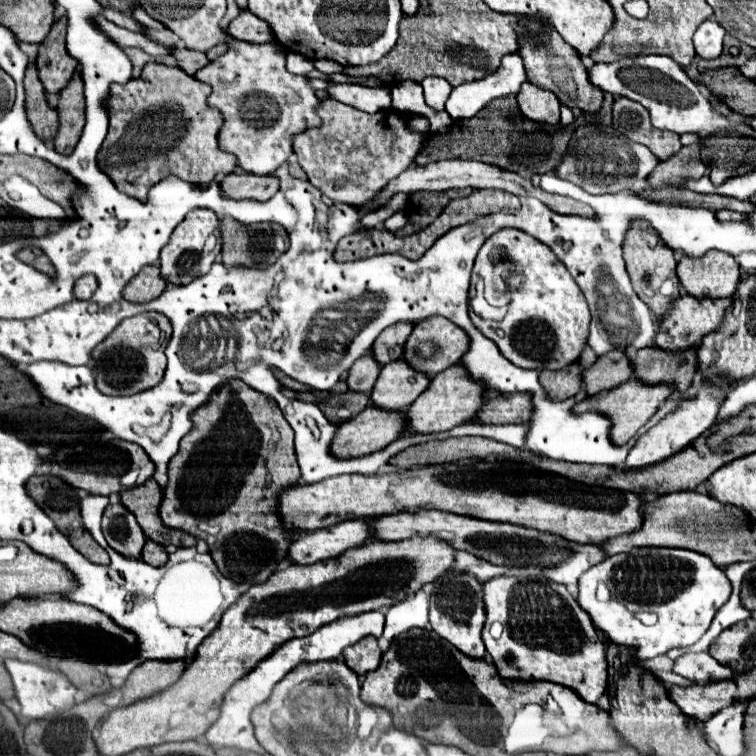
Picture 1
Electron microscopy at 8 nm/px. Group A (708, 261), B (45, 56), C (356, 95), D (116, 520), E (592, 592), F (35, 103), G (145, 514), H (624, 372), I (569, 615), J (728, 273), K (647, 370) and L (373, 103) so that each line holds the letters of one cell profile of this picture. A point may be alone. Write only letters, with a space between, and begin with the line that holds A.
A J
B
C L
D
E
F
G
H
I
K

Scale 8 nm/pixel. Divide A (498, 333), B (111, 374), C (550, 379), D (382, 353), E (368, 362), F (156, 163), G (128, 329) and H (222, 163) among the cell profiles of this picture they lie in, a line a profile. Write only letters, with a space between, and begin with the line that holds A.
A
B G
C
D
E
F H

